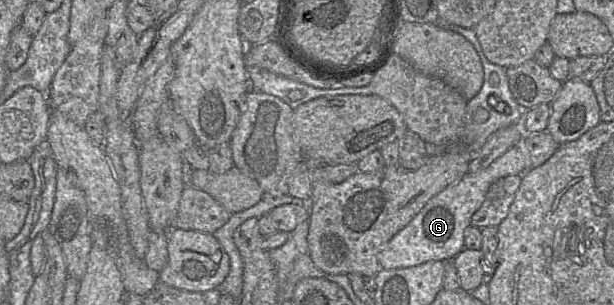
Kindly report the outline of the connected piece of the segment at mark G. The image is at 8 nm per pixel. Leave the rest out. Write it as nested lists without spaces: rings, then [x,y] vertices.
[[[521,145],[507,150],[487,168],[477,173],[466,173],[459,181],[433,196],[418,214],[377,254],[381,269],[407,268],[430,260],[454,258],[464,249],[464,233],[471,225],[472,215],[482,205],[486,193],[496,180],[508,175],[521,175],[528,168],[528,155]]]

